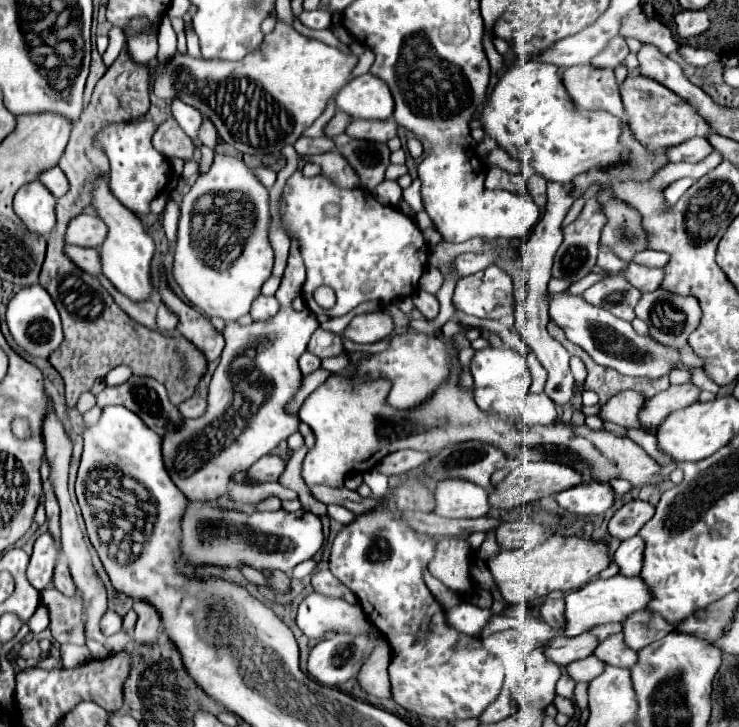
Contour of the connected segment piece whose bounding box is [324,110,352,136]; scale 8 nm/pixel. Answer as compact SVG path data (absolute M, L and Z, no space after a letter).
M336 112L334 114L334 118L326 124L326 128L324 128L324 132L326 132L326 136L334 136L334 134L340 134L340 132L344 132L346 128L348 128L348 124L352 122L352 118L346 114L346 112Z

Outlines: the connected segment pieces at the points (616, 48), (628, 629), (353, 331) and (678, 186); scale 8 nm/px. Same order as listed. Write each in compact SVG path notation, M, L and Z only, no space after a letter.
M616 36L612 38L612 42L608 44L608 48L598 54L594 60L592 60L592 66L594 68L616 68L618 64L624 62L624 58L630 54L630 48L626 44L626 40L622 36Z
M648 610L634 612L632 616L628 616L628 620L624 620L626 644L636 652L640 648L664 638L672 630L674 630L674 626L670 626L662 616L658 616L656 612L648 612Z
M380 310L380 312L356 316L344 330L344 336L350 338L352 342L368 344L368 342L386 340L392 332L394 332L394 318L390 316L390 312Z
M682 178L682 180L674 182L674 184L670 184L670 186L664 190L666 202L668 202L668 204L674 204L690 186L692 186L692 180L690 180L690 178Z

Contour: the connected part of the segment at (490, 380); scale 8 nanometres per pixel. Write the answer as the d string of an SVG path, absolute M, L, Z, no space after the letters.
M484 348L472 358L470 372L476 386L496 386L502 380L520 376L526 370L524 358L512 348Z

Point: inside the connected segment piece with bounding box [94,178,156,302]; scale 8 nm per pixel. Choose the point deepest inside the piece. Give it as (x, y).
(127, 252)

